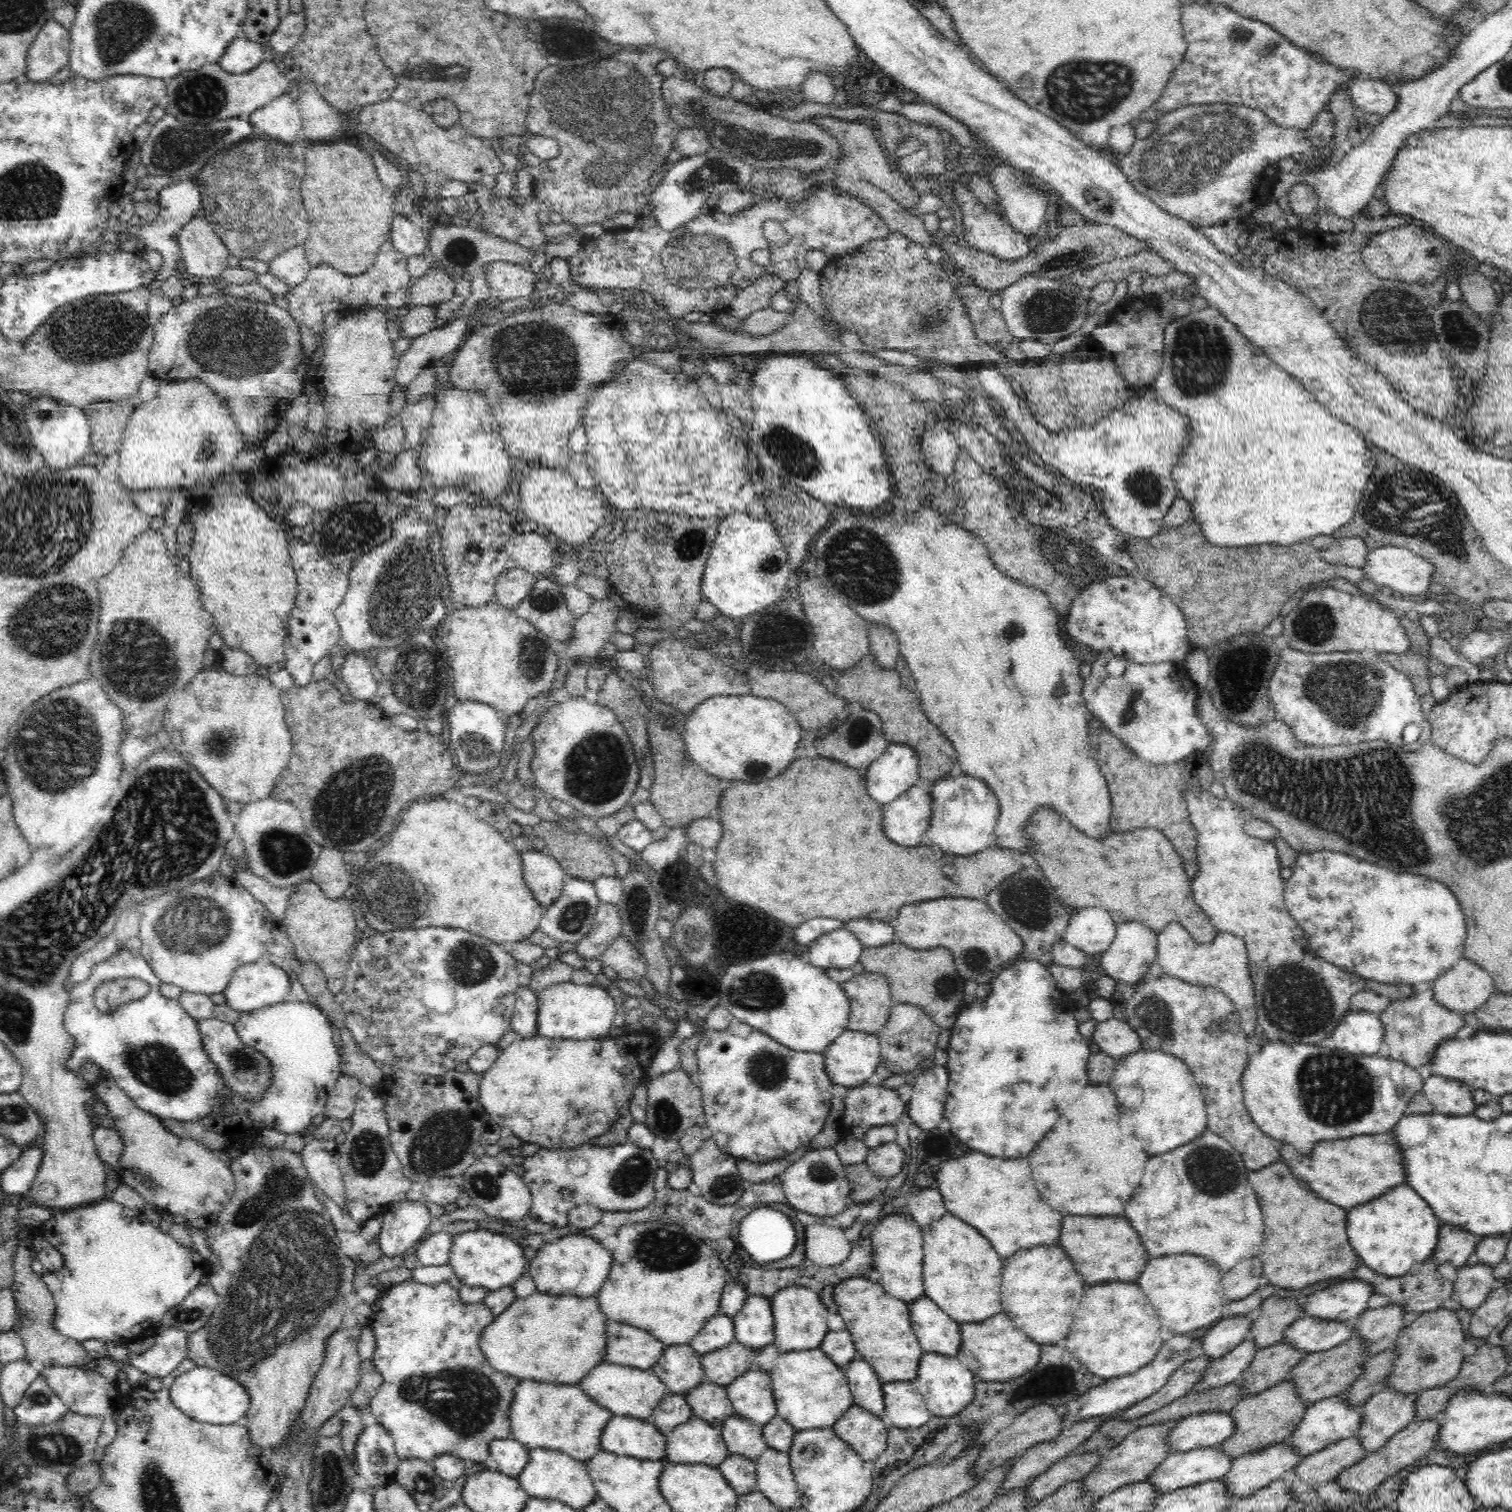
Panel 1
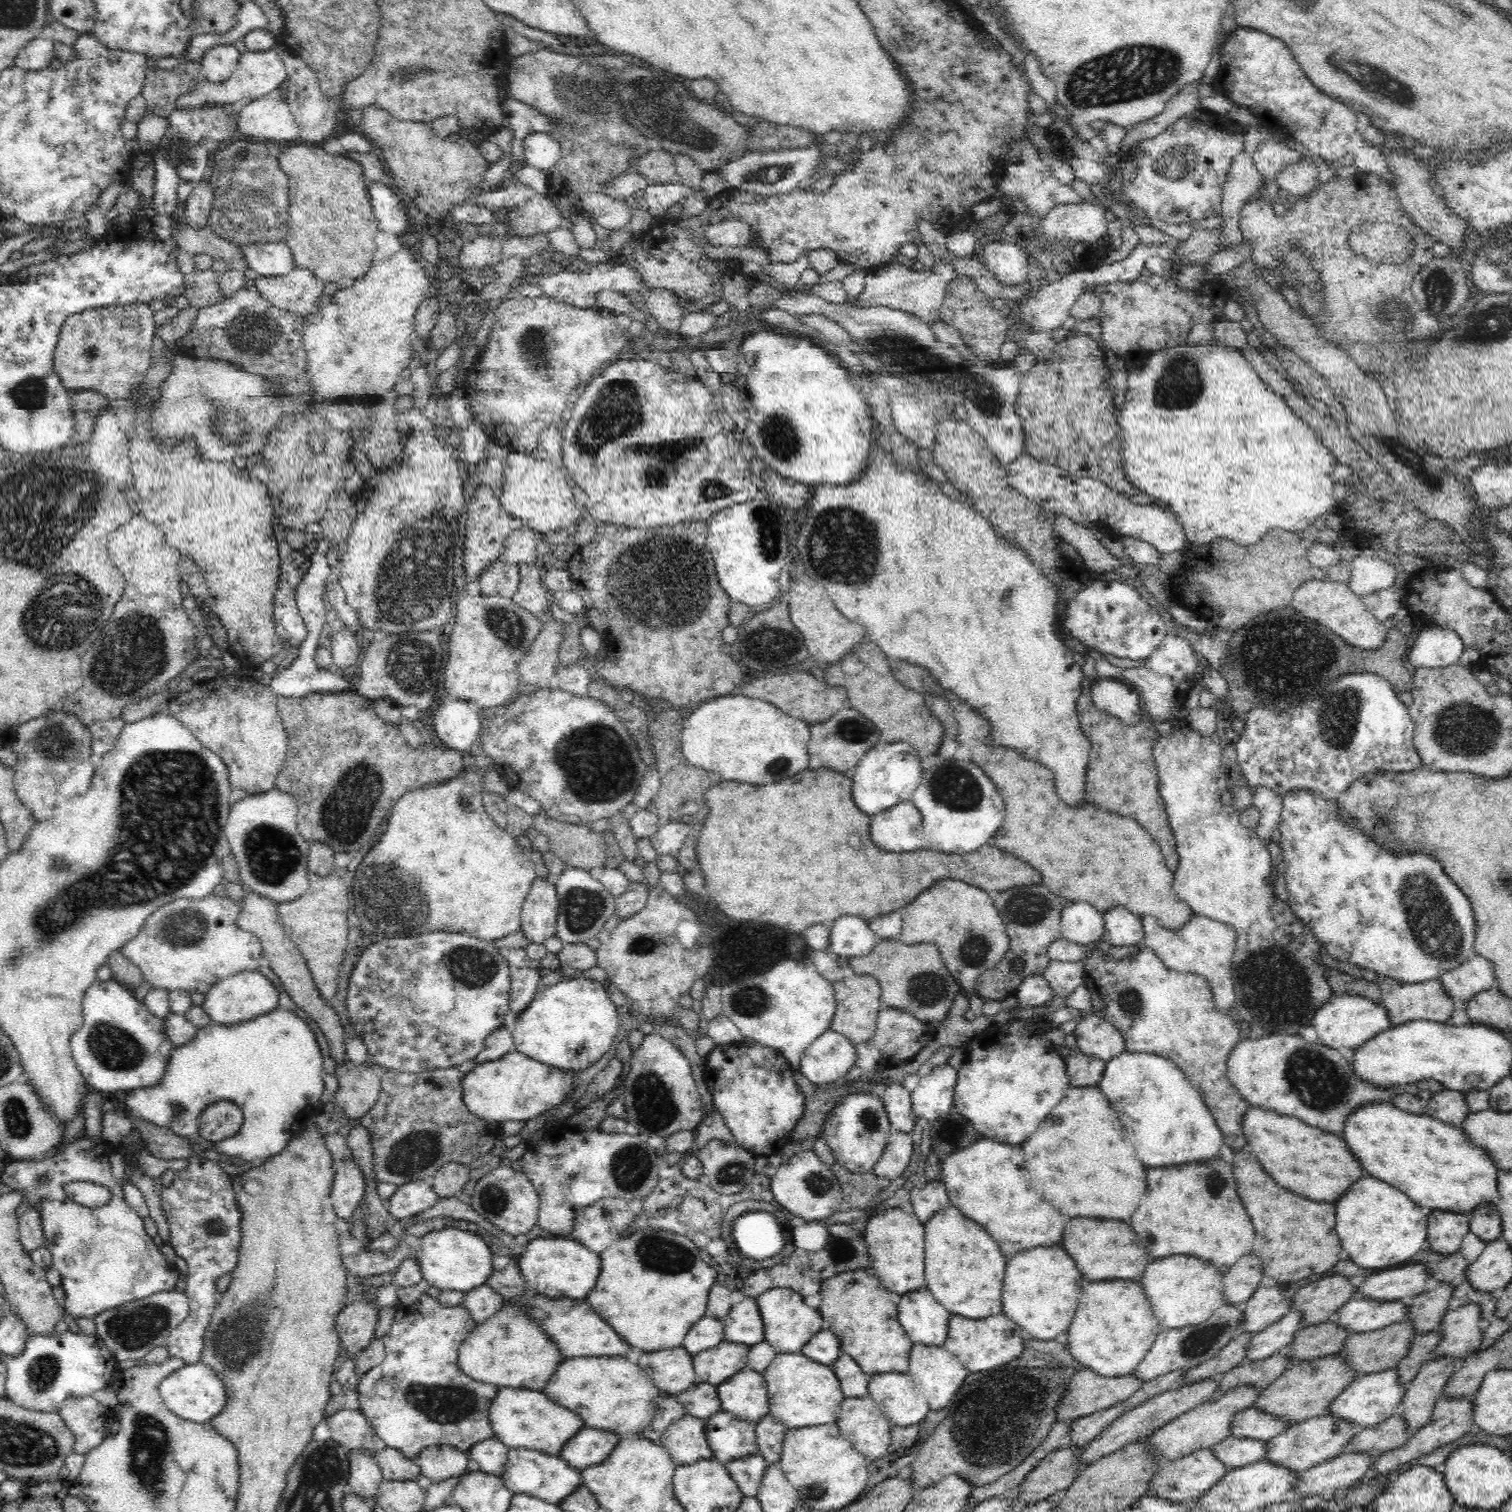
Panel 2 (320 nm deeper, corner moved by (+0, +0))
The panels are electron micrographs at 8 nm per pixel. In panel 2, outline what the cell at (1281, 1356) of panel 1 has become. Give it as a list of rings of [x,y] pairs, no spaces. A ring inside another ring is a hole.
[[[1334,1319],[1301,1327],[1285,1353],[1292,1362],[1334,1355],[1342,1352],[1349,1333]]]

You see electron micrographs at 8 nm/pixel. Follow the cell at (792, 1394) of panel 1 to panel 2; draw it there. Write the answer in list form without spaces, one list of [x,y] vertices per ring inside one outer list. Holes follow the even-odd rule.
[[[801,1352],[786,1353],[778,1354],[762,1374],[770,1401],[769,1415],[788,1429],[837,1423],[846,1396],[831,1366],[816,1363]]]

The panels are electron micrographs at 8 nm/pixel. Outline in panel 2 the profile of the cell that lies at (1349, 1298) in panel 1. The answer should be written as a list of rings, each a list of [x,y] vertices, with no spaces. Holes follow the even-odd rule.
[[[1410,1262],[1368,1276],[1356,1293],[1376,1300],[1400,1300],[1410,1305],[1426,1290],[1428,1278],[1424,1265]]]

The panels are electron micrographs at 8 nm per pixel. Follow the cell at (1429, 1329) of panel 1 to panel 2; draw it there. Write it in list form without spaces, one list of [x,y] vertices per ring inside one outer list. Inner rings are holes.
[[[1466,1303],[1446,1312],[1438,1328],[1442,1340],[1434,1348],[1432,1357],[1452,1357],[1457,1360],[1478,1352],[1484,1336],[1481,1321],[1478,1303]]]

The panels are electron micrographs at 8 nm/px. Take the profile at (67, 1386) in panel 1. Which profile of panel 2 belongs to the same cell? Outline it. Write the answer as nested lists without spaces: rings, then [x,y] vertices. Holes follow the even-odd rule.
[[[90,1396],[68,1398],[57,1412],[74,1435],[76,1454],[85,1454],[110,1437],[106,1422],[115,1415],[115,1410],[107,1409]]]

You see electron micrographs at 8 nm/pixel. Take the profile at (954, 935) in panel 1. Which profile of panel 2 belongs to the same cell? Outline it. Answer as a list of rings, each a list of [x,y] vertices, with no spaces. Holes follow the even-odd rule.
[[[942,879],[918,894],[915,900],[901,910],[903,943],[926,942],[938,948],[950,974],[968,995],[970,1011],[976,1017],[983,1016],[985,1002],[975,992],[976,979],[989,968],[994,968],[1010,949],[1006,923],[998,914],[993,900],[992,894],[976,886],[960,880]]]

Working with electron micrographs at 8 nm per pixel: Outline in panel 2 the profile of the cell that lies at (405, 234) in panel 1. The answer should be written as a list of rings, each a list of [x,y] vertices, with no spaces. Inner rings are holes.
[[[382,182],[368,184],[368,194],[380,228],[398,235],[399,238],[405,232],[408,220],[403,202],[392,193],[391,187],[384,186]]]

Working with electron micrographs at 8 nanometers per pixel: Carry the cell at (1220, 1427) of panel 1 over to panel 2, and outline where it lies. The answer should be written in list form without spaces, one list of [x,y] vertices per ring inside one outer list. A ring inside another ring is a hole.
[[[1254,1406],[1246,1408],[1234,1416],[1230,1435],[1268,1442],[1290,1426],[1291,1424],[1287,1420],[1267,1414]]]

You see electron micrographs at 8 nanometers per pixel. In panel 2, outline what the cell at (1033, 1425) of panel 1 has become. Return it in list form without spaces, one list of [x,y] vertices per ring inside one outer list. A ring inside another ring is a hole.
[[[1084,1368],[1075,1374],[1067,1384],[1068,1391],[1062,1400],[1056,1406],[1057,1420],[1061,1422],[1072,1422],[1084,1416],[1094,1414],[1099,1410],[1110,1408],[1113,1404],[1126,1400],[1128,1397],[1136,1393],[1145,1384],[1139,1380],[1134,1374],[1120,1376],[1120,1377],[1102,1377],[1096,1372]]]

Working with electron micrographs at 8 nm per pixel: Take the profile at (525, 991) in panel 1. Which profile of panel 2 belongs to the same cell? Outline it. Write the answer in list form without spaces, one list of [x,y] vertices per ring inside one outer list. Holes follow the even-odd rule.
[[[509,967],[511,978],[511,991],[509,996],[509,1009],[515,1014],[520,1014],[540,989],[539,970],[530,967]]]

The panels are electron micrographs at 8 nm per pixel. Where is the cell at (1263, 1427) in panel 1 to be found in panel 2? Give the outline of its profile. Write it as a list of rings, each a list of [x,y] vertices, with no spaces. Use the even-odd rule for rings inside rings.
[[[1340,1353],[1312,1360],[1294,1361],[1280,1378],[1262,1390],[1254,1406],[1267,1414],[1287,1420],[1292,1426],[1326,1415],[1332,1400],[1336,1399],[1355,1378],[1355,1372]]]

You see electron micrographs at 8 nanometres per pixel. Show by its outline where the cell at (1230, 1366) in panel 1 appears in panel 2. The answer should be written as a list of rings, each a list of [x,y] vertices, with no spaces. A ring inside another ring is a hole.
[[[1292,1308],[1286,1316],[1282,1316],[1262,1332],[1253,1334],[1246,1361],[1264,1360],[1272,1354],[1285,1352],[1290,1342],[1294,1340],[1296,1332],[1301,1329],[1300,1324],[1302,1311]]]

